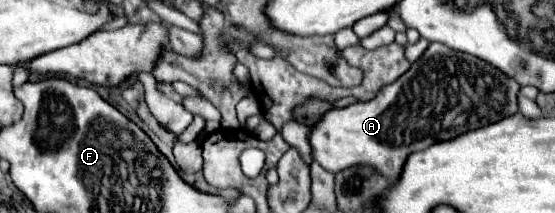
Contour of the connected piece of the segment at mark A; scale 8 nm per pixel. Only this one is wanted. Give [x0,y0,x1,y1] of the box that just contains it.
[309,42,519,180]

